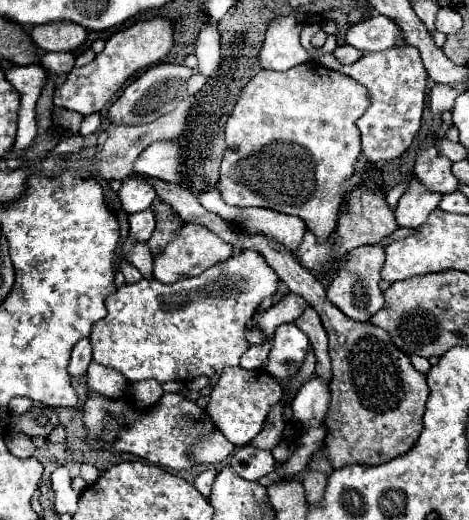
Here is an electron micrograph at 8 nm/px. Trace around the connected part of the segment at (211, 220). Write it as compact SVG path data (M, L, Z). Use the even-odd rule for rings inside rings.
M148 178L156 194L168 202L180 216L182 222L194 222L210 228L224 242L236 248L256 248L264 254L266 262L274 268L278 278L288 286L290 292L308 298L310 306L320 314L324 328L330 338L330 358L332 358L332 382L330 382L330 410L324 420L328 430L326 452L334 468L348 464L384 464L406 450L418 440L422 432L424 404L428 400L428 384L424 374L420 374L410 358L398 350L388 332L374 324L360 324L344 316L328 298L324 286L300 266L290 250L266 236L246 236L234 230L224 218L208 212L194 194L180 188L178 184Z

